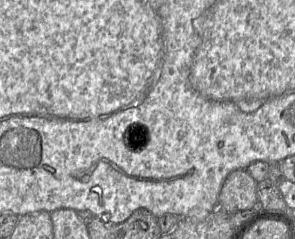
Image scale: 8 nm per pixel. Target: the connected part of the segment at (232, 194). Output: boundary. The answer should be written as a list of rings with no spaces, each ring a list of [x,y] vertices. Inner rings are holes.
[[[236,169],[226,177],[218,199],[218,208],[228,214],[258,208],[258,182],[245,169]]]

